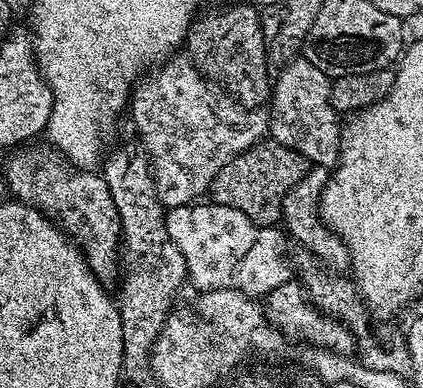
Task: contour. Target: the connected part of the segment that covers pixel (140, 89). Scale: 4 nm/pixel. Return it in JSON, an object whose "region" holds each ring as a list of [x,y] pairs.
{"region":[[[184,55],[169,57],[135,82],[130,94],[130,113],[131,109],[139,144],[144,146],[148,166],[152,168],[156,197],[165,210],[191,205],[203,198],[200,196],[211,190],[214,175],[218,175],[226,163],[242,155],[242,151],[265,140],[268,133],[269,114],[263,108],[248,109],[238,104],[220,86],[203,77],[192,60]]]}

